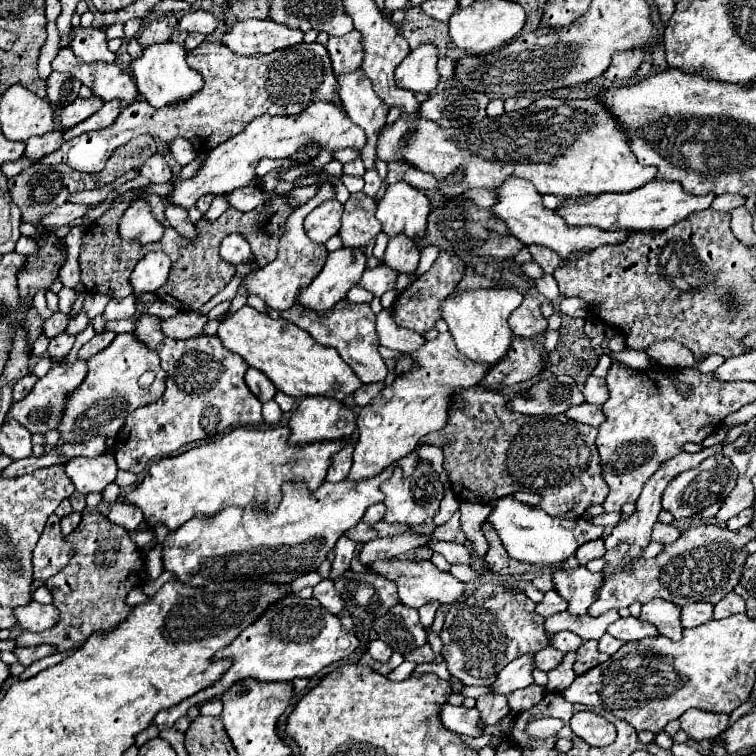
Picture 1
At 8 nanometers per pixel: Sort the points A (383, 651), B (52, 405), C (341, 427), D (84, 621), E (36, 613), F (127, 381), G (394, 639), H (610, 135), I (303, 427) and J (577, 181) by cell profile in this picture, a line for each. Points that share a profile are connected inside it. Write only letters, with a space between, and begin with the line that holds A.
A
B
C I
D
E
F
G
H J

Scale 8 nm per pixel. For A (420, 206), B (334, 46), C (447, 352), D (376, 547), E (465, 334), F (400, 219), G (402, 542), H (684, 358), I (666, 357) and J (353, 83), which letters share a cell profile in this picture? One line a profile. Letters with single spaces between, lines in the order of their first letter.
A F
B
C
D G
E
H I
J

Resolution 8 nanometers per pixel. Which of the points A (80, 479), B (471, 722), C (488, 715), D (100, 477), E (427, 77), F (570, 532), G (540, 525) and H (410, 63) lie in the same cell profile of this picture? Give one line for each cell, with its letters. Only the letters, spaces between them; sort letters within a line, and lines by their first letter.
A D
B
C
E H
F G

